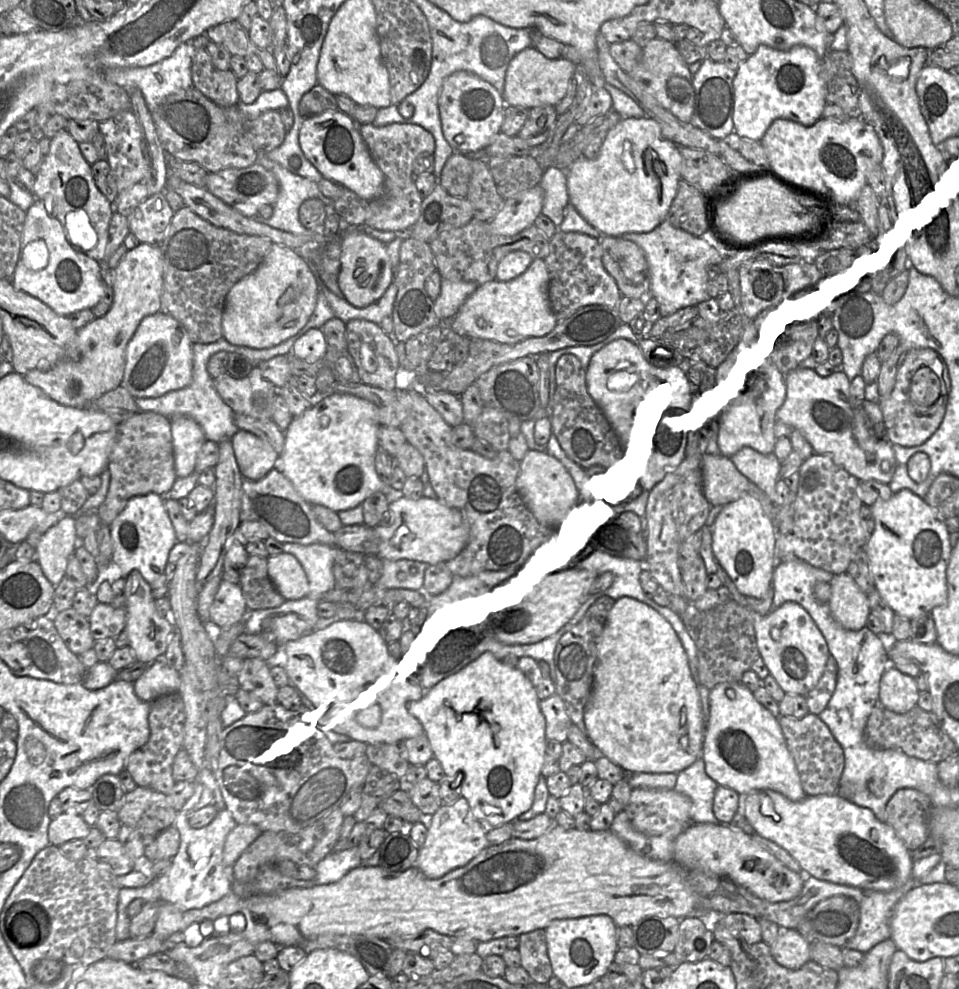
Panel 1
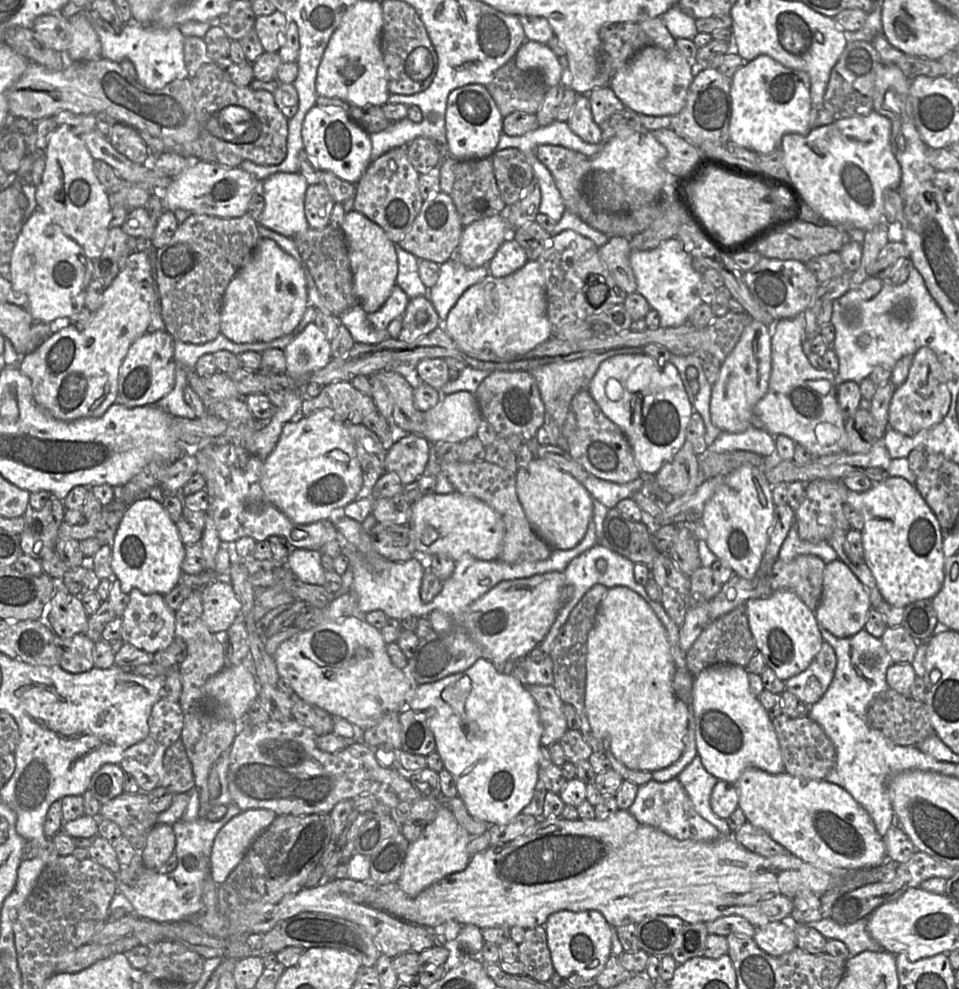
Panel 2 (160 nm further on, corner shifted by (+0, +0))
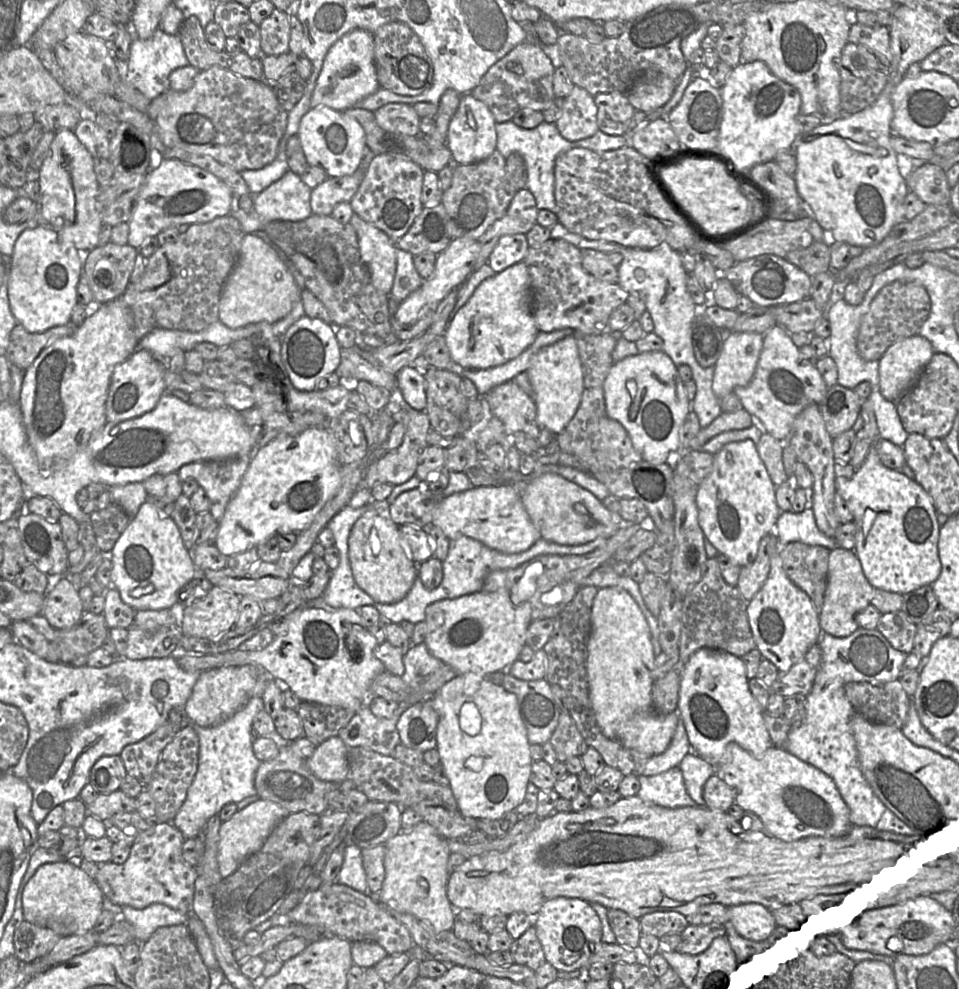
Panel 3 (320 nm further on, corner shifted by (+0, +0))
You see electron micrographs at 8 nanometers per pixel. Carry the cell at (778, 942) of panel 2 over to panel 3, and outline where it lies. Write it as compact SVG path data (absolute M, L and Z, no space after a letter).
M756 903L727 907L737 934L754 944L768 944L779 933L770 910Z

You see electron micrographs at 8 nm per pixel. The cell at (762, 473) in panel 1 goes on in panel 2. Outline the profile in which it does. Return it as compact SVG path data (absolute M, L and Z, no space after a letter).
M754 426L742 433L721 431L714 442L707 446L707 450L715 453L749 451L766 457L775 453L774 438L766 430Z

